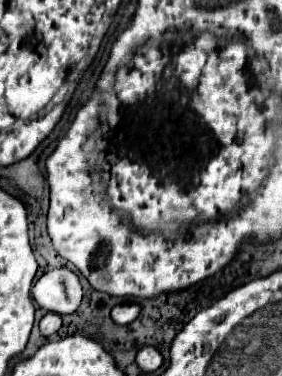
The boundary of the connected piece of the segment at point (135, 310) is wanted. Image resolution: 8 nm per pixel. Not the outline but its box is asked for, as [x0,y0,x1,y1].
[112,303,140,325]

